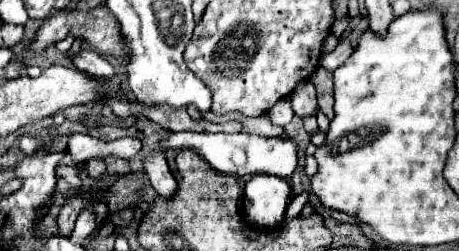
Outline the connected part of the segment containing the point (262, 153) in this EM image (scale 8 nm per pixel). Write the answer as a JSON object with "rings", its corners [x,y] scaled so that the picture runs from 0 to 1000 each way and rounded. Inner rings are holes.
{"rings":[[[375,530],[357,586],[366,594],[423,594],[431,602],[475,689],[510,705],[549,705],[549,697],[606,697],[632,705],[649,665],[649,586],[636,554],[623,546],[562,546],[540,530]]]}

